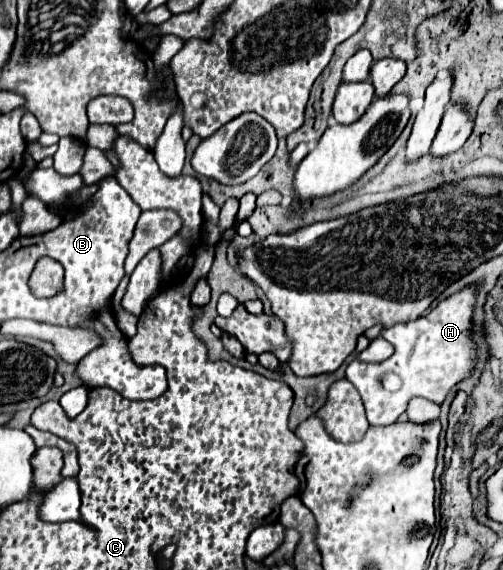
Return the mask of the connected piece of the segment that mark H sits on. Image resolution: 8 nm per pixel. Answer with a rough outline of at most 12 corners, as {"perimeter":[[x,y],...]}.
{"perimeter":[[482,283],[382,331],[394,355],[346,379],[370,425],[442,405],[476,367]]}

